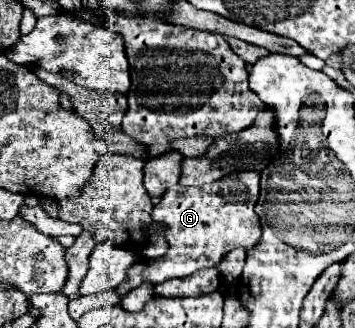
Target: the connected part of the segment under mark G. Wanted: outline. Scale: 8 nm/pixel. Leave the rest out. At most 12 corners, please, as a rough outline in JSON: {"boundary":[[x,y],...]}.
{"boundary":[[260,175],[174,185],[152,209],[164,257],[136,263],[140,283],[216,267],[260,239]]}

